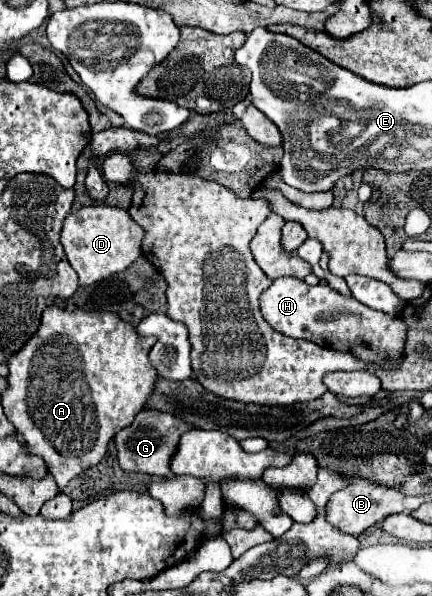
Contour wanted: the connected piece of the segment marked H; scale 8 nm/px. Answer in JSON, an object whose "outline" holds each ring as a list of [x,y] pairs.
{"outline":[[[279,277],[271,283],[271,287],[267,287],[261,297],[259,297],[259,307],[261,313],[265,317],[265,321],[279,333],[293,337],[293,339],[307,339],[313,341],[321,347],[329,347],[329,349],[347,349],[351,353],[355,353],[357,357],[375,363],[375,361],[383,361],[383,365],[393,365],[395,361],[401,359],[403,355],[403,343],[405,343],[405,333],[407,327],[399,317],[375,311],[363,303],[359,303],[353,297],[345,297],[337,291],[333,291],[329,285],[315,285],[309,287],[305,281],[295,279],[295,277]]]}

